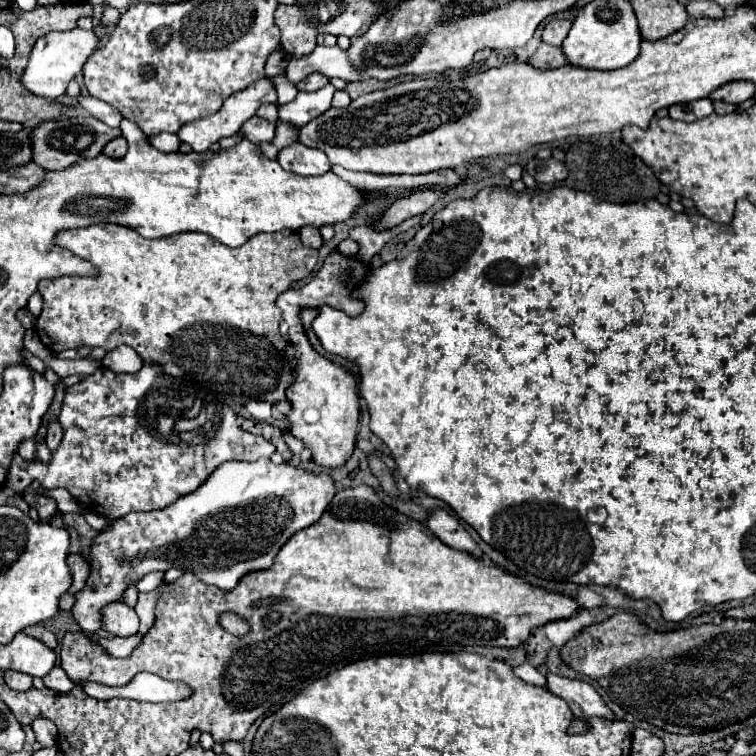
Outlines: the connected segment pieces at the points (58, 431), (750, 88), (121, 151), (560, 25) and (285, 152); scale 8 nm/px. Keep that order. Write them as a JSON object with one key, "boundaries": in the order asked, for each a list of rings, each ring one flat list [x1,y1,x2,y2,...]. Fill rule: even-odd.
{"boundaries":[[[51,419,51,421,47,423,47,437,45,437,47,447,53,451,53,449,59,445,61,437,63,437,63,429,61,429,61,425,59,425,59,419]],[[737,81,737,83,727,83,721,89,715,89,715,93,711,95,711,99,739,105,739,103,743,103,747,99,753,99,753,95,755,95,755,85,753,83,749,83,749,81]],[[121,135,121,137,115,137,113,141,109,141,103,149,103,155,107,157,113,157,113,159,119,159,127,153,127,139]],[[551,21,543,29,543,43,547,45,561,45,571,29,571,21]],[[301,143,281,149,277,161,285,171,295,175,321,175,331,171,331,163,325,153,319,153,319,149,307,149]]]}

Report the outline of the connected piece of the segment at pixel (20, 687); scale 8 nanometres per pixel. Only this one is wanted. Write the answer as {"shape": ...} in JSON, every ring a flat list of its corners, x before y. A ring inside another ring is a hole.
{"shape":[[7,671,5,673,5,683,13,689,13,691,27,691,33,685,33,677,19,673,19,671]]}

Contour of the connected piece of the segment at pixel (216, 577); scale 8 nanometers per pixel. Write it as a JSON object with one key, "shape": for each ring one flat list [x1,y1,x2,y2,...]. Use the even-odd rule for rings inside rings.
{"shape":[[257,459,253,463,227,461,227,465,219,465,219,469,215,469,215,473,197,489,197,493,181,497,159,511,129,513,99,533,89,555,91,575,87,585,75,595,77,601,71,609,73,619,83,631,97,633,101,629,101,609,107,603,117,601,129,583,139,581,151,571,167,571,171,567,191,571,203,583,229,591,245,573,269,569,275,563,279,549,299,529,305,529,321,519,335,493,335,483,327,473,313,473,291,463,273,463,271,459]]}

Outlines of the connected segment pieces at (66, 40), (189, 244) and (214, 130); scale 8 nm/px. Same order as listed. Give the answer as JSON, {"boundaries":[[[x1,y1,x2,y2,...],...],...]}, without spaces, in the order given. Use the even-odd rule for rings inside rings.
{"boundaries":[[[77,27,71,31,47,33,47,35,39,37,39,41,35,43,33,53,29,57,29,65,27,65,25,73,21,75,21,81,31,93,49,97,49,99,57,99,57,97,65,95,67,83,83,69,85,61,97,47,99,47,99,37,95,35,95,31]],[[91,225,85,229,69,229,59,233,57,243,69,251,73,251,75,255,93,261,93,265,99,269,99,275,93,279,85,279,85,277,63,277,63,279,55,279,55,281,41,281,39,283,39,293,43,295,43,311,37,319,37,333,43,341,45,347,49,347,53,353,59,353,63,349,77,349,77,347,103,347,107,351,119,347,119,345,129,345,133,347,139,357,147,363,159,363,163,367,163,371,171,377,183,377,183,379,197,379,197,381,205,381,209,387,213,387,215,393,219,393,221,397,225,397,227,401,235,403,235,405,245,405,249,401,269,401,271,405,275,403,287,403,285,391,289,389,287,385,291,385,295,381,295,365,287,359,285,347,287,341,281,337,279,333,279,323,281,323,281,309,277,309,275,301,277,297,287,291,295,281,305,279,317,265,317,249,311,249,307,245,303,245,299,231,293,229,285,229,283,233,259,233,255,237,251,237,251,241,247,241,245,245,231,249,223,243,219,243,217,239,205,235,205,233,181,233,181,235,171,235,171,237,163,237,159,241,151,241,151,239,143,239,139,233,135,233,133,229,127,229,123,225]],[[265,77,263,81,257,81,255,85,251,85,251,87,243,89,243,91,231,95,231,97,223,103,223,107,221,107,217,113,213,113,211,117,203,117,203,119,199,119,199,121,191,121,191,123,183,125,183,129,179,129,177,135,179,135,179,139,181,139,183,143,191,145,191,149,193,149,195,153,203,153,203,151,207,151,213,143,221,141,223,137,233,137,233,135,237,135,239,129,241,129,241,125,243,125,249,117,255,115,255,111,259,109,259,105,263,105,263,103,275,103,275,101,277,101,275,87,273,87,271,79]]]}

